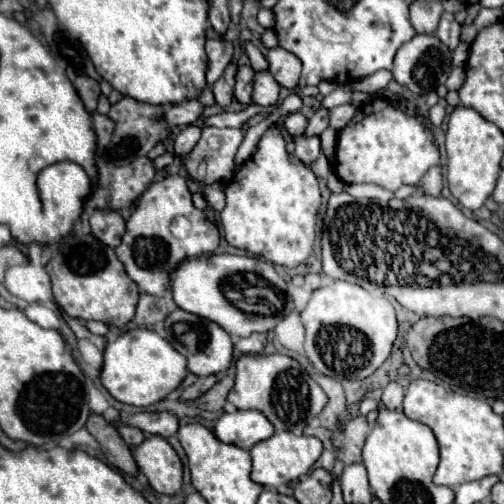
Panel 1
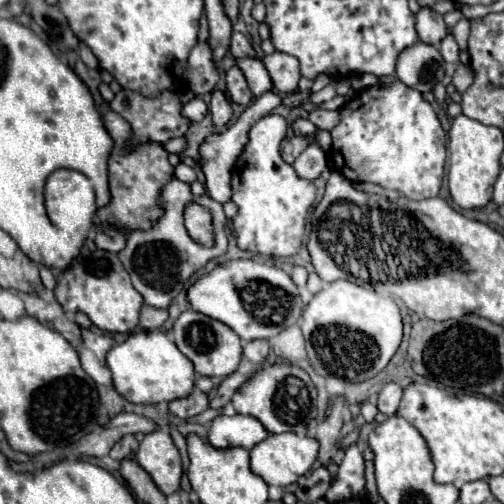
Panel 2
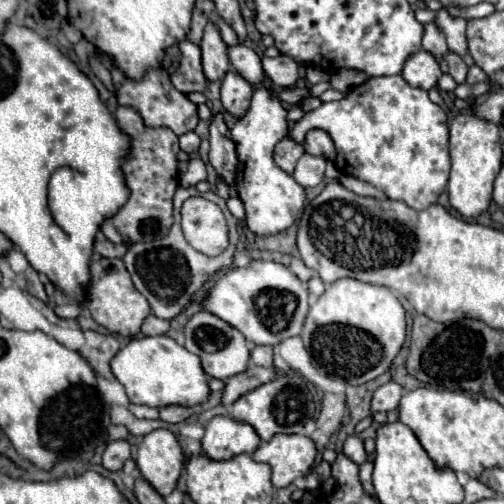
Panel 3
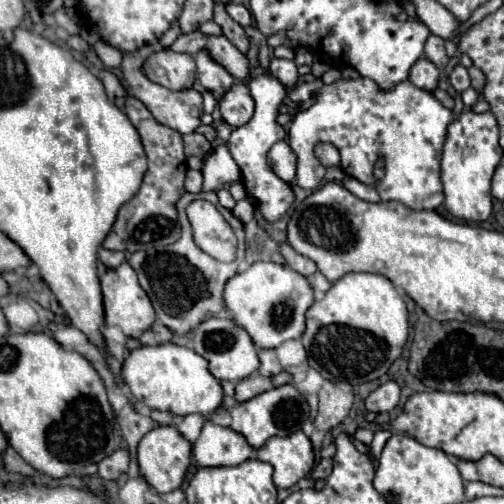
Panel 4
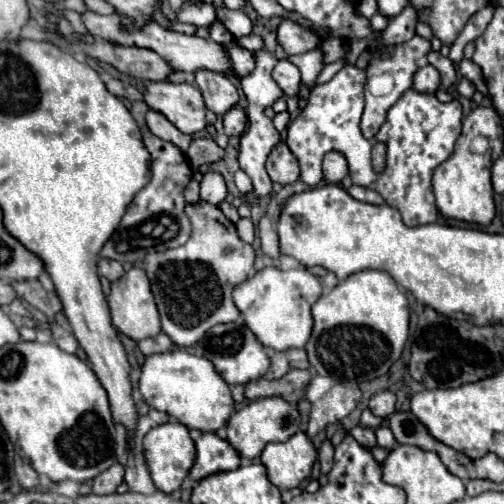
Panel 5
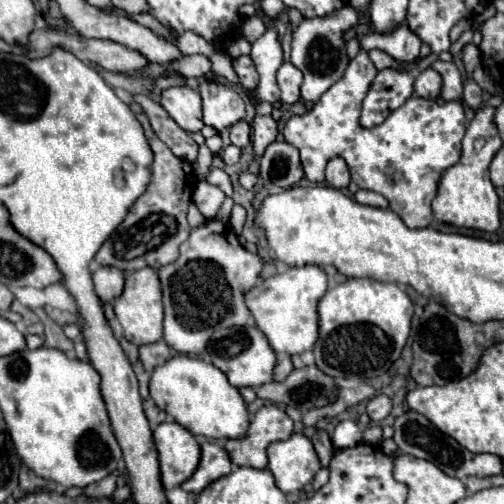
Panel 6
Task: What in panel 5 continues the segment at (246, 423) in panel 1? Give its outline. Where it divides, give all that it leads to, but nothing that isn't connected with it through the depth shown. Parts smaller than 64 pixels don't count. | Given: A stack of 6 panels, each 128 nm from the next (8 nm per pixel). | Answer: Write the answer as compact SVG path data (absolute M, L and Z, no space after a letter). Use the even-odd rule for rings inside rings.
M202 432L196 440L196 462L190 470L192 480L202 480L214 472L236 470L240 466L238 450L216 432Z

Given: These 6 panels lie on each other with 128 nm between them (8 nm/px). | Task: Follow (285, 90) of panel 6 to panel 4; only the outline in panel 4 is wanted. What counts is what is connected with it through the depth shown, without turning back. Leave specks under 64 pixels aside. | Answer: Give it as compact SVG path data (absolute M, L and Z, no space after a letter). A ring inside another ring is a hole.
M272 58L268 72L278 78L286 88L294 88L298 82L298 68L292 60L282 60L282 58Z

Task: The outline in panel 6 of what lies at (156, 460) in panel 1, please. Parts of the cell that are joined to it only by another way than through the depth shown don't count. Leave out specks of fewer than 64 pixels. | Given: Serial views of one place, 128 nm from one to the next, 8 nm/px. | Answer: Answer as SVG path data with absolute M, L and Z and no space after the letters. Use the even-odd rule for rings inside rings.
M172 420L158 424L154 430L154 446L158 450L164 490L180 486L194 474L200 462L200 446L194 434L190 434L184 426Z

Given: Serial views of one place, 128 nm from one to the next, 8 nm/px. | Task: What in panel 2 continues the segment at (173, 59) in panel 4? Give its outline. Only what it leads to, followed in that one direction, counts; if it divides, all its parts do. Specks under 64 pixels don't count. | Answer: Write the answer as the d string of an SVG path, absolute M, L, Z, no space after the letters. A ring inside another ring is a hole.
M200 42L194 46L188 58L188 72L186 72L188 86L194 94L202 96L214 90L218 82L218 70L212 56L212 48L208 42Z

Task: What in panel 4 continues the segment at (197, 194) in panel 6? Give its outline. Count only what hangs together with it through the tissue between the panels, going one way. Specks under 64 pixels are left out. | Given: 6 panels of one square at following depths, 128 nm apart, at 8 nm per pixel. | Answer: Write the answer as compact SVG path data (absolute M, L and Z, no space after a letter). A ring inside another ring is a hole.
M228 144L216 146L202 166L203 187L202 191L217 191L222 184L240 182L240 168L234 162Z

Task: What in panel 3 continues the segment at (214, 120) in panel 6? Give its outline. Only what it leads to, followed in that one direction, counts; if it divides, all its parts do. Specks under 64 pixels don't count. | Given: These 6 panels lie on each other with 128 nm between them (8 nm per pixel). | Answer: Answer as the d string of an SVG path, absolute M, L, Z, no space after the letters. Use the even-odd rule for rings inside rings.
M214 22L206 24L202 38L202 66L208 80L220 80L228 70L228 46L224 44L220 30Z

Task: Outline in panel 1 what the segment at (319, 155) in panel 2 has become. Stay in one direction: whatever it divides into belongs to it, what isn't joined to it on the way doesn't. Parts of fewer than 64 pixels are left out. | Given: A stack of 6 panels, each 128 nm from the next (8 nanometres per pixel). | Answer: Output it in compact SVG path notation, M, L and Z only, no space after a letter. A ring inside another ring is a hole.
M294 136L294 154L304 162L304 164L310 164L312 160L318 158L320 154L320 138L318 136Z

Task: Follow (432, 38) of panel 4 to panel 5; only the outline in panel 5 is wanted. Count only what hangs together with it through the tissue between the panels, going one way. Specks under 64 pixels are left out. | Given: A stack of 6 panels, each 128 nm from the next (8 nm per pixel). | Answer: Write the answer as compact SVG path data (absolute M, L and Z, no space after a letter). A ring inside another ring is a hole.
M430 50L428 52L428 62L440 72L440 76L442 76L442 86L444 88L448 88L448 86L452 86L454 82L456 82L456 68L454 68L454 64L452 64L452 60L450 58L446 58L446 56L442 56L440 52L434 52L434 50Z

